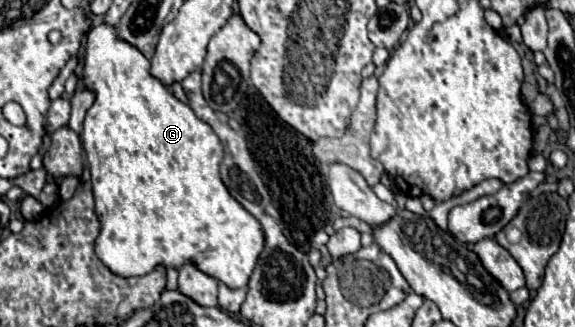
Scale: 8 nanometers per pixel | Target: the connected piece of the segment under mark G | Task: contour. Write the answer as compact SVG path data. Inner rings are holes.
M100 24L94 26L88 32L88 44L86 44L86 60L84 60L84 86L96 92L96 102L92 104L92 108L86 112L84 118L84 132L82 132L82 146L90 164L90 172L92 172L92 190L94 190L94 208L96 208L96 216L100 220L100 234L96 238L96 256L102 260L104 266L108 266L116 276L122 278L130 278L130 276L144 276L148 272L152 272L156 266L164 266L164 268L180 268L186 262L192 262L200 272L216 278L218 282L224 282L228 288L244 288L250 280L250 274L254 270L254 264L264 248L264 232L260 222L248 214L226 190L222 178L220 178L220 162L224 156L224 148L222 142L218 140L218 136L212 132L212 128L198 120L196 114L192 112L192 108L184 102L180 102L160 80L156 80L150 74L150 62L142 56L142 52L138 48L134 48L132 44L120 40L116 36L116 30L108 24Z

